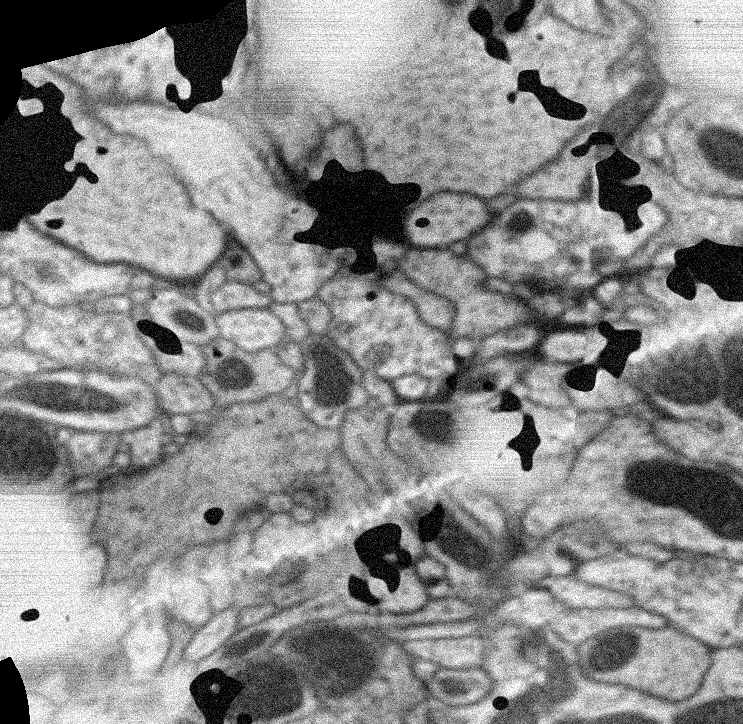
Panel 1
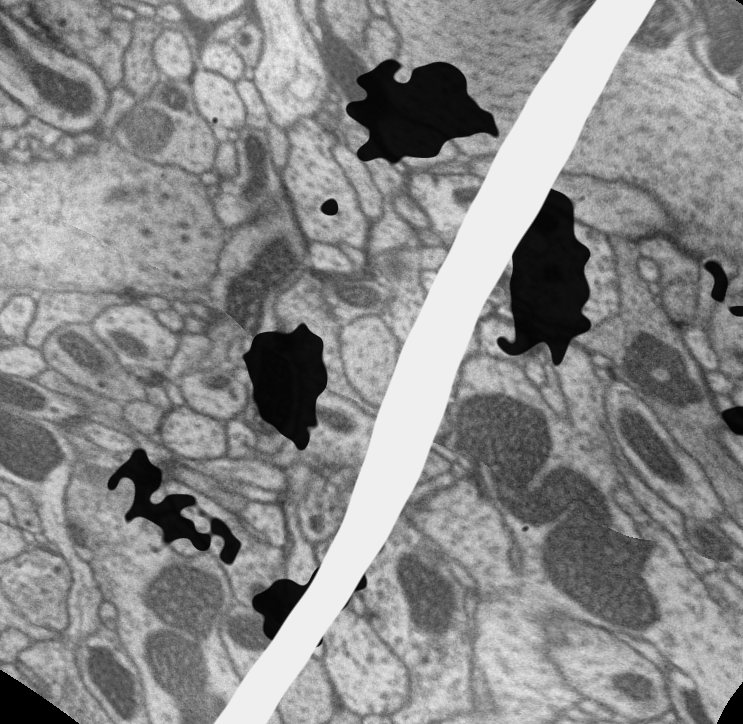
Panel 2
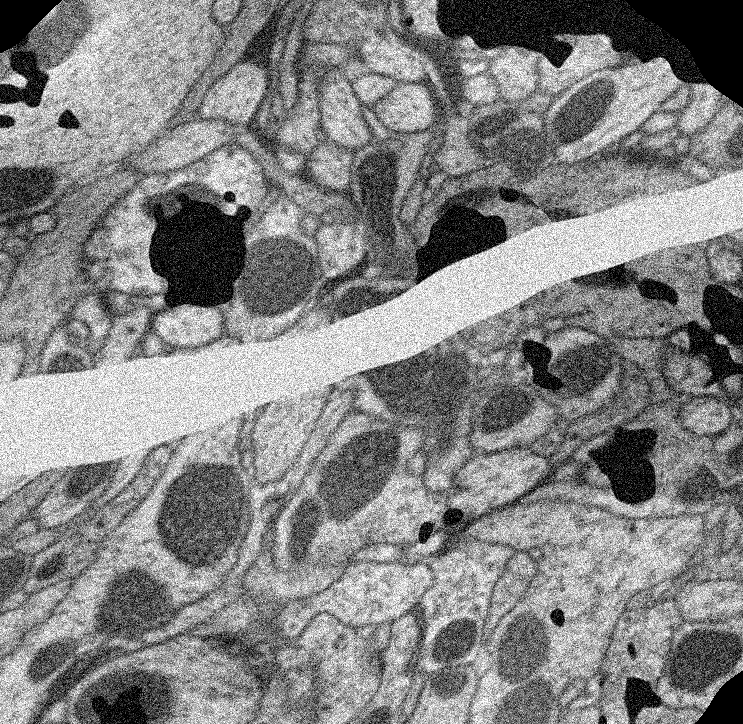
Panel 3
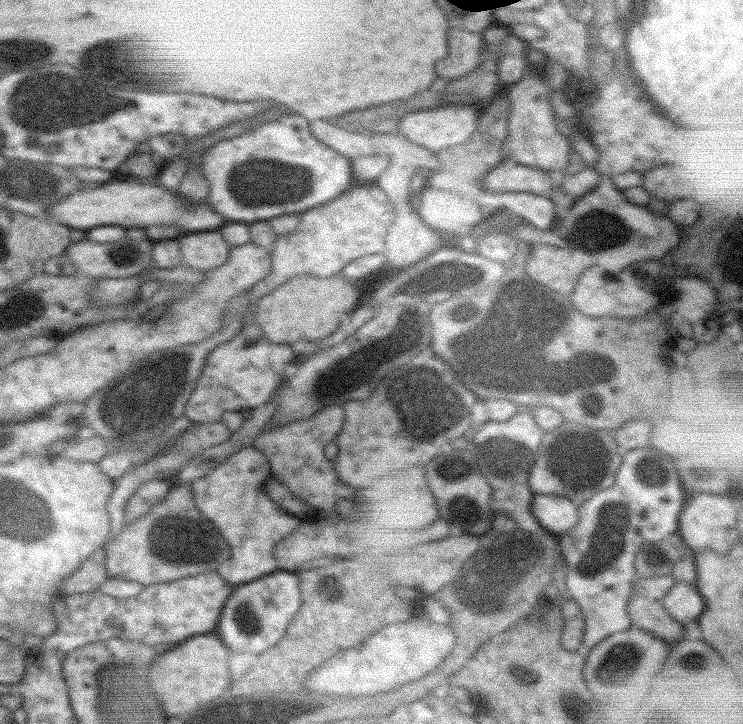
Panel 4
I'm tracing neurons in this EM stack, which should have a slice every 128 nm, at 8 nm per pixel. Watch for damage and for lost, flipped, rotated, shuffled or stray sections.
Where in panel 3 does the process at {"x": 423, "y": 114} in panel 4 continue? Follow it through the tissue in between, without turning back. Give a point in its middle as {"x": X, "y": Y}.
{"x": 236, "y": 96}

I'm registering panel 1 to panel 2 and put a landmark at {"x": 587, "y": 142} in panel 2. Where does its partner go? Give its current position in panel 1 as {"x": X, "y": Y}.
{"x": 519, "y": 132}

